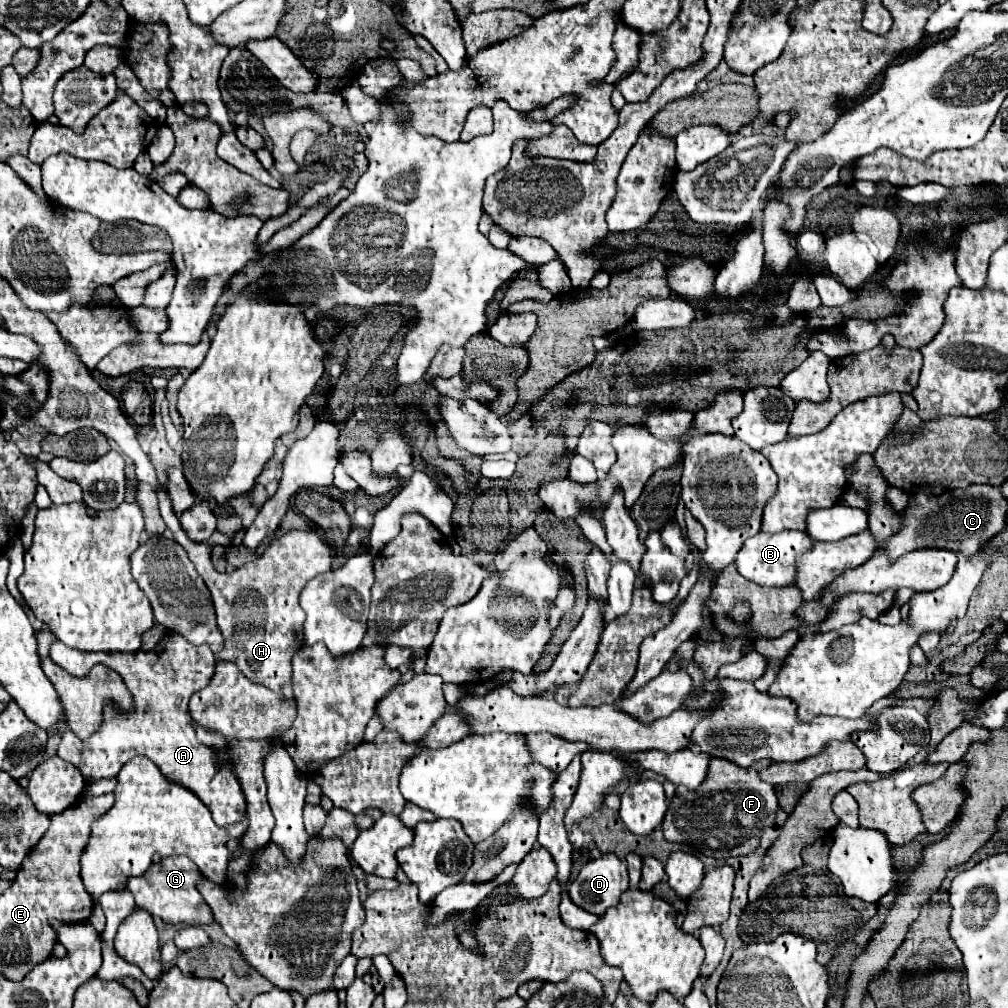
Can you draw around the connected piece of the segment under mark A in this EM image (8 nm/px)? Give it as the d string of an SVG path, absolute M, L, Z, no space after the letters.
M169 632L157 644L155 660L141 660L141 652L81 652L75 648L67 648L63 642L55 642L51 646L51 660L75 676L85 676L97 662L101 662L121 674L135 700L135 712L131 714L121 714L109 706L105 710L105 722L101 730L85 742L87 748L73 746L71 730L61 736L57 754L63 760L75 764L87 782L115 778L123 764L127 764L127 760L143 754L151 758L167 778L193 790L211 810L213 820L219 826L243 820L245 798L237 776L229 768L219 768L217 762L219 758L223 758L223 748L229 744L229 740L205 732L187 714L189 696L201 690L215 672L215 658L207 644L195 646L183 640L183 636L175 636L175 632Z

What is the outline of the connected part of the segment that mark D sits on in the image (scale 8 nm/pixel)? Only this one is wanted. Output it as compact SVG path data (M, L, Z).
M603 854L581 868L577 880L569 884L569 896L579 908L603 916L607 908L619 904L619 896L627 888L627 866L615 854Z

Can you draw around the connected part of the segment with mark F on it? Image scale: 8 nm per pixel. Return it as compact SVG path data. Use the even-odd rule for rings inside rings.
M711 758L707 780L697 790L677 788L665 818L665 840L687 844L711 858L749 856L759 848L759 836L765 828L775 826L779 802L775 786L761 780L759 772L769 768L773 760L761 760L749 768L739 768L727 758Z

